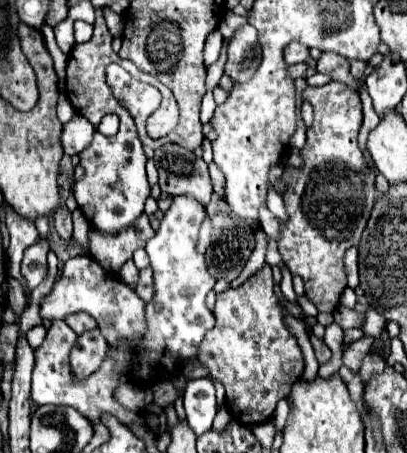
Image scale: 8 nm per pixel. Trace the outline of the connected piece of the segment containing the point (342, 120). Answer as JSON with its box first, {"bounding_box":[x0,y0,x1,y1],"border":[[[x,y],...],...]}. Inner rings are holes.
{"bounding_box":[278,81,374,313],"border":[[[330,81],[322,87],[308,87],[302,97],[314,107],[314,123],[308,127],[308,139],[302,147],[304,165],[302,169],[288,171],[284,177],[288,181],[288,191],[284,195],[288,221],[282,223],[282,239],[278,241],[278,251],[290,269],[292,275],[300,275],[304,279],[306,297],[318,307],[318,311],[332,313],[338,307],[340,295],[346,289],[346,273],[342,257],[346,249],[360,243],[362,231],[370,219],[370,211],[374,207],[374,179],[368,169],[364,155],[358,147],[358,131],[362,125],[362,103],[354,89],[344,83]]]}

